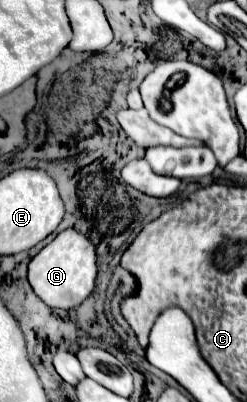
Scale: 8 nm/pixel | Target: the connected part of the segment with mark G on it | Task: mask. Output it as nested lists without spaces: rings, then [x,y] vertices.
[[[67,228],[55,236],[33,260],[29,262],[29,284],[35,294],[51,308],[71,310],[77,308],[95,288],[97,276],[97,254],[93,242],[77,232],[75,228]]]

